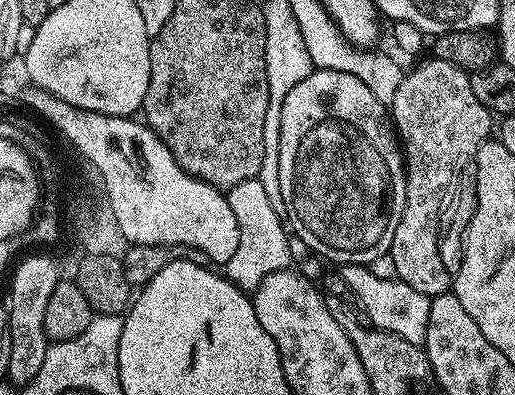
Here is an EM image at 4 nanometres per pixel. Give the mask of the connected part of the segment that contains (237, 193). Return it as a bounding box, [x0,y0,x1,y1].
[224,178,291,294]

